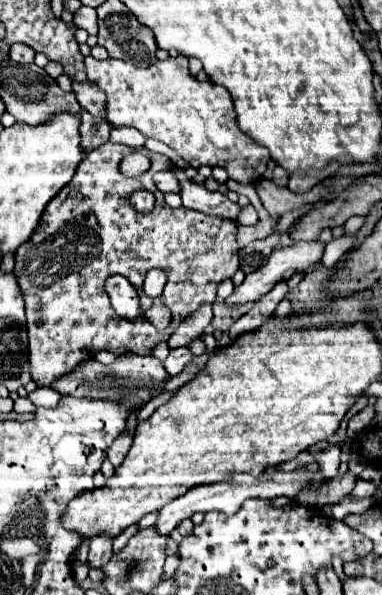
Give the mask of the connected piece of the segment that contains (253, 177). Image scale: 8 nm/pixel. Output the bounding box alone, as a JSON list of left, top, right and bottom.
[84,55,270,183]

